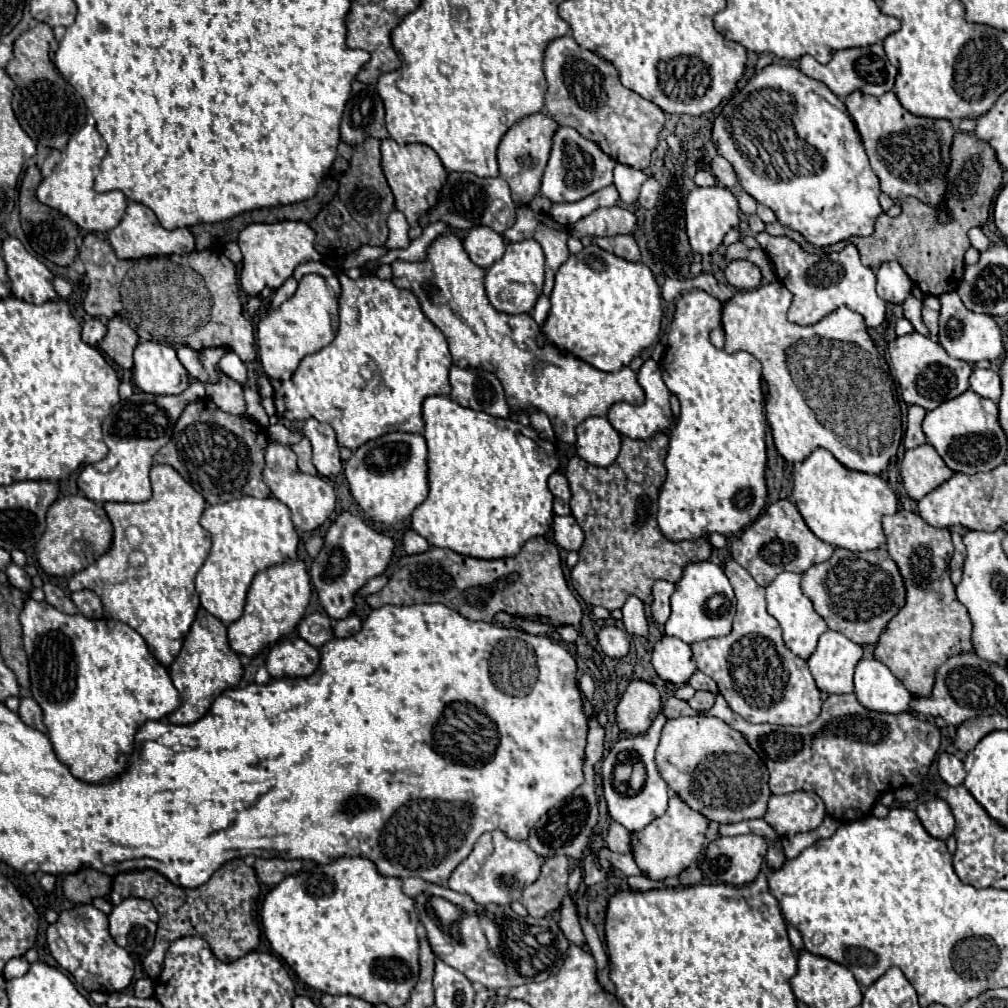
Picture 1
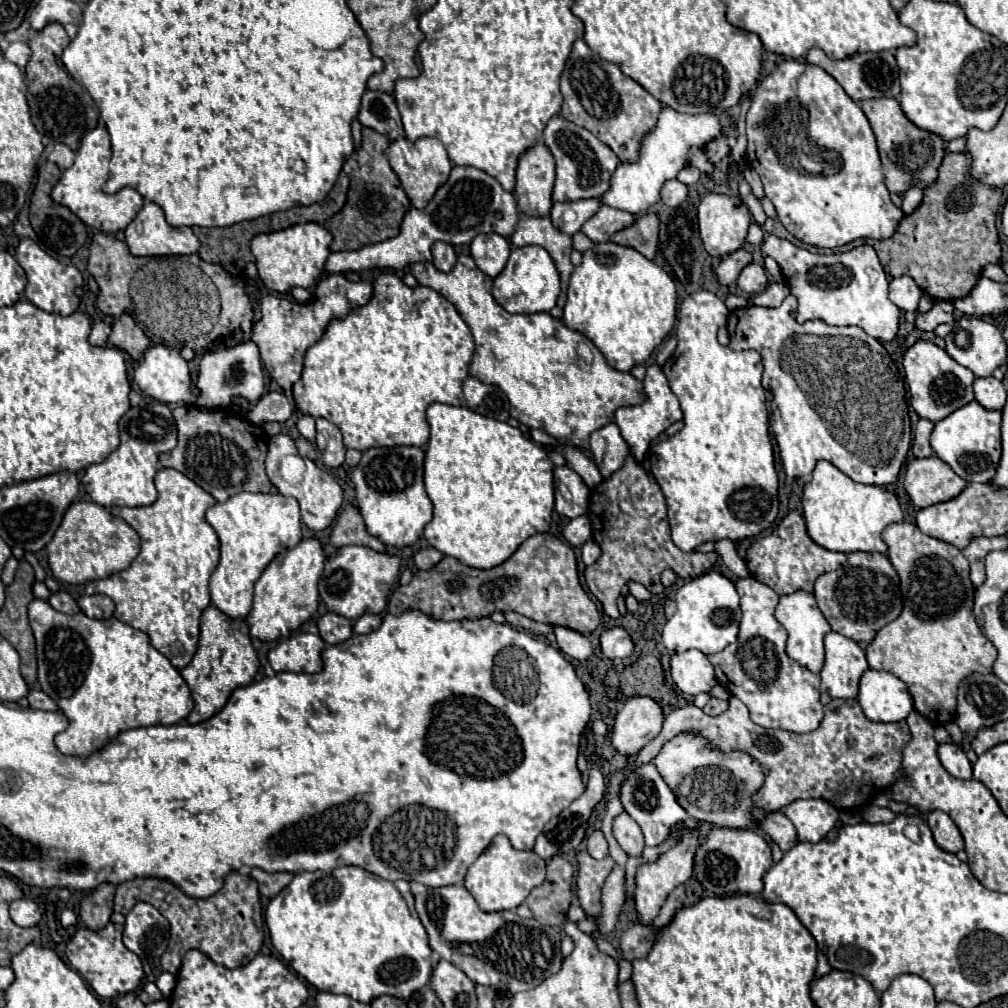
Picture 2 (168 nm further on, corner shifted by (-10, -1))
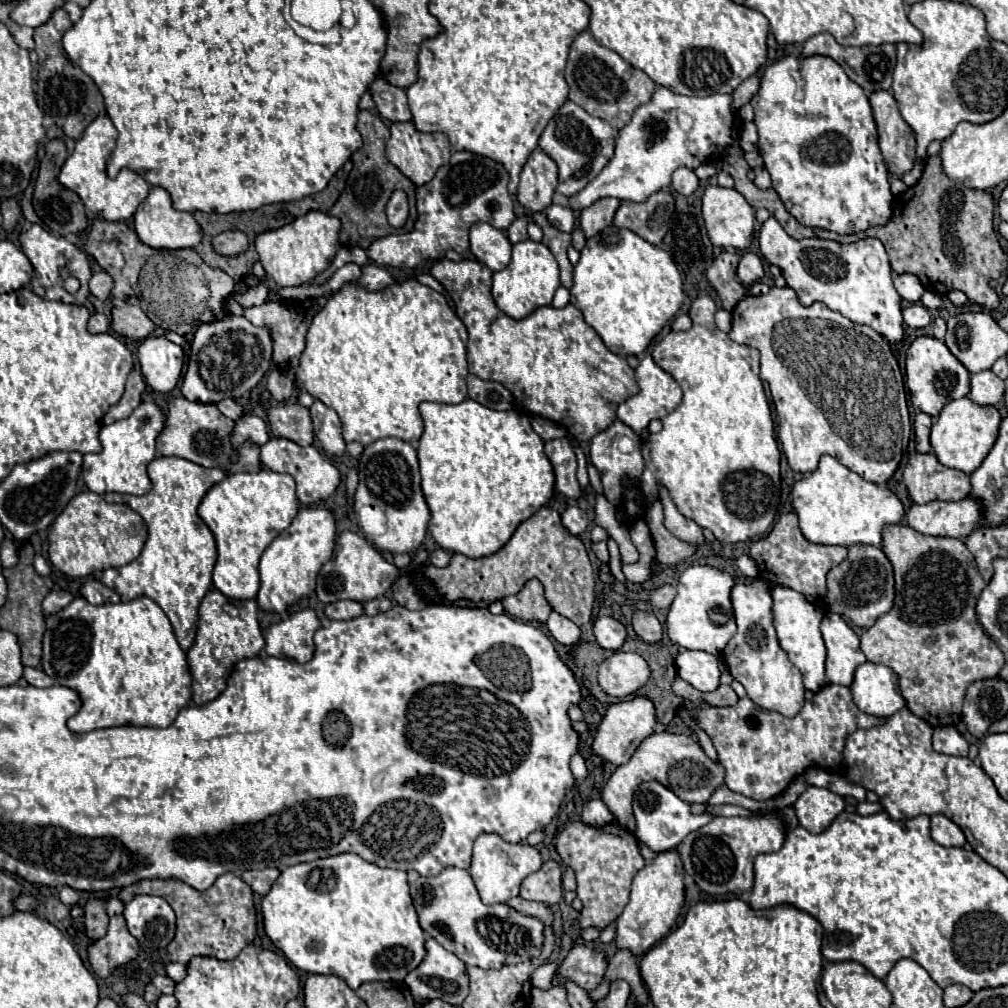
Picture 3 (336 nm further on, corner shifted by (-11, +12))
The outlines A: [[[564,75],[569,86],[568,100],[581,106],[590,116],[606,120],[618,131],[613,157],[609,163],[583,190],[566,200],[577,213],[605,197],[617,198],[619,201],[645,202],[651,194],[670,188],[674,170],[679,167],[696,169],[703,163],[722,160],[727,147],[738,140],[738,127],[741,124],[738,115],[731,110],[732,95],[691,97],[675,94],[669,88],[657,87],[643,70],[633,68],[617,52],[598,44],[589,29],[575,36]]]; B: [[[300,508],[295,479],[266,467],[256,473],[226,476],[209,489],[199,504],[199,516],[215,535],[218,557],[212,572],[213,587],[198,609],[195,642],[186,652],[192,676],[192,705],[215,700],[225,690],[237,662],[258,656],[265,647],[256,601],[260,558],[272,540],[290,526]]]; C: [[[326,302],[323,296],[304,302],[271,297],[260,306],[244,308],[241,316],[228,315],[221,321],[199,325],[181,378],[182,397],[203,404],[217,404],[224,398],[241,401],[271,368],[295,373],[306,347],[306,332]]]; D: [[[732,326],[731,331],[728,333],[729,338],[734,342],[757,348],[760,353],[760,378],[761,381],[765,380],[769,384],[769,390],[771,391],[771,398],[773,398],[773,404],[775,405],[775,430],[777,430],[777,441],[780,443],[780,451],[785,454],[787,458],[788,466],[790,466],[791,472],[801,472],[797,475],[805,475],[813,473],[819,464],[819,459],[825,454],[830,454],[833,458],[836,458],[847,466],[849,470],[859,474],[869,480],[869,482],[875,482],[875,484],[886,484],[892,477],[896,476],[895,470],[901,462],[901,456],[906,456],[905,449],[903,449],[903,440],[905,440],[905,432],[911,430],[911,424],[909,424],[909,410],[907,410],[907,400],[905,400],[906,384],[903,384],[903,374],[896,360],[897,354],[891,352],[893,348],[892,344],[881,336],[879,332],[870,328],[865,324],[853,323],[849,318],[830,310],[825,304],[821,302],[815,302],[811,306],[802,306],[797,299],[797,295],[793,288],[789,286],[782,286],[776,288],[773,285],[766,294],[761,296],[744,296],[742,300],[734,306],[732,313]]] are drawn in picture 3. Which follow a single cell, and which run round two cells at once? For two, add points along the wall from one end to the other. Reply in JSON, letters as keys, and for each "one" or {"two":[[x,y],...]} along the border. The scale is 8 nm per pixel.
{"A":{"two":[[657,87],[649,101],[642,104],[618,131]]},"B":{"two":[[213,587],[231,599],[255,599]]},"C":{"two":[[241,315],[253,324],[264,327],[268,331],[271,338],[271,362],[273,367]]},"D":"one"}

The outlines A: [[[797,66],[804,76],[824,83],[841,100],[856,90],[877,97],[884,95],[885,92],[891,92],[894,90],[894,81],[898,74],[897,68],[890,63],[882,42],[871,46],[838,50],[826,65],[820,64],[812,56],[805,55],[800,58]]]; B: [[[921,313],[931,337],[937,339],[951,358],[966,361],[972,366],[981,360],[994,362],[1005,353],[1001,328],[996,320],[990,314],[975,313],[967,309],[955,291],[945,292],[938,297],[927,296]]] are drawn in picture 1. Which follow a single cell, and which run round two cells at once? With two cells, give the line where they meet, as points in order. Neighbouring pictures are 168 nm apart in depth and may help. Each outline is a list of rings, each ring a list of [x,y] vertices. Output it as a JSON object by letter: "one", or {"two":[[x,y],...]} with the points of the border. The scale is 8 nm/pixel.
{"A":"one","B":{"two":[[937,297],[940,308],[936,337]]}}

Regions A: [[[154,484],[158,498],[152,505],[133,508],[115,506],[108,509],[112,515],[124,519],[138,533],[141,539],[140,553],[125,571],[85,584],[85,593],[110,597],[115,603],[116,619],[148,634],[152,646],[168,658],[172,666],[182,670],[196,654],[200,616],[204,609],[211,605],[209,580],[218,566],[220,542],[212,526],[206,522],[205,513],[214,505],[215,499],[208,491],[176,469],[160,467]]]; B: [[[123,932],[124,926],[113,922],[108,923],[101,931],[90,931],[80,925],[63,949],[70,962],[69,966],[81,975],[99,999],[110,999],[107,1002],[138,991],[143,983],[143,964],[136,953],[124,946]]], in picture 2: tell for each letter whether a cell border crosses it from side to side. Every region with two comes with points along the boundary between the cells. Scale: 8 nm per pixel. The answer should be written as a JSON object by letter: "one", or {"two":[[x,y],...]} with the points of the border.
{"A":"one","B":"one"}

